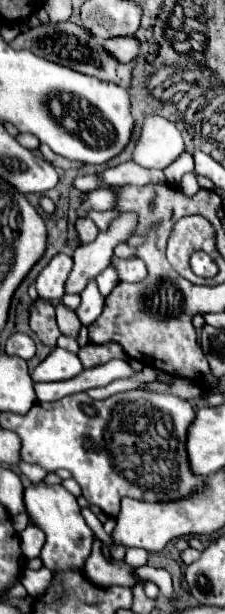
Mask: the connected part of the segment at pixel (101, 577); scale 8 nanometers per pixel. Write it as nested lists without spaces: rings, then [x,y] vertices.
[[[93,538],[93,548],[91,548],[91,554],[85,560],[85,570],[87,570],[87,578],[91,582],[99,584],[99,586],[117,584],[117,586],[133,588],[135,584],[143,584],[145,594],[149,598],[157,598],[157,594],[159,594],[159,586],[155,582],[151,582],[151,580],[137,578],[133,568],[127,562],[119,562],[119,560],[107,558],[103,554],[99,538]]]

